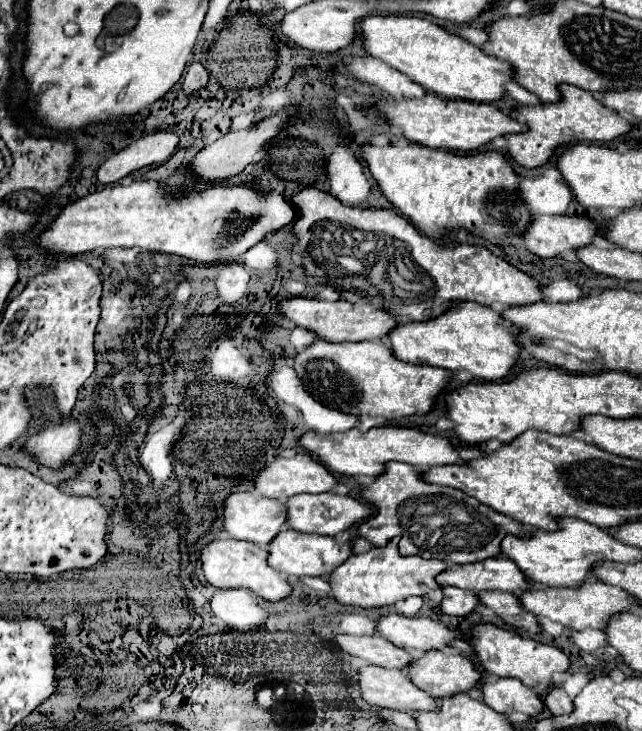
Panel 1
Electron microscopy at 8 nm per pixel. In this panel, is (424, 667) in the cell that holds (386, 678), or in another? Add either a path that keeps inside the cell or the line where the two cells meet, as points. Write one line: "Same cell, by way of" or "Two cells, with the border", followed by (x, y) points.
Two cells, with the border (405, 670), (412, 683), (415, 683), (420, 689), (434, 697), (434, 699), (439, 700)

